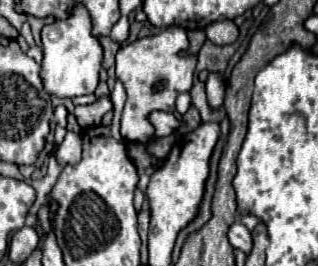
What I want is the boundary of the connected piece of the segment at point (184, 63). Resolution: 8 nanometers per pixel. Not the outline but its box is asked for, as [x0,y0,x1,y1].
[116,28,196,144]

